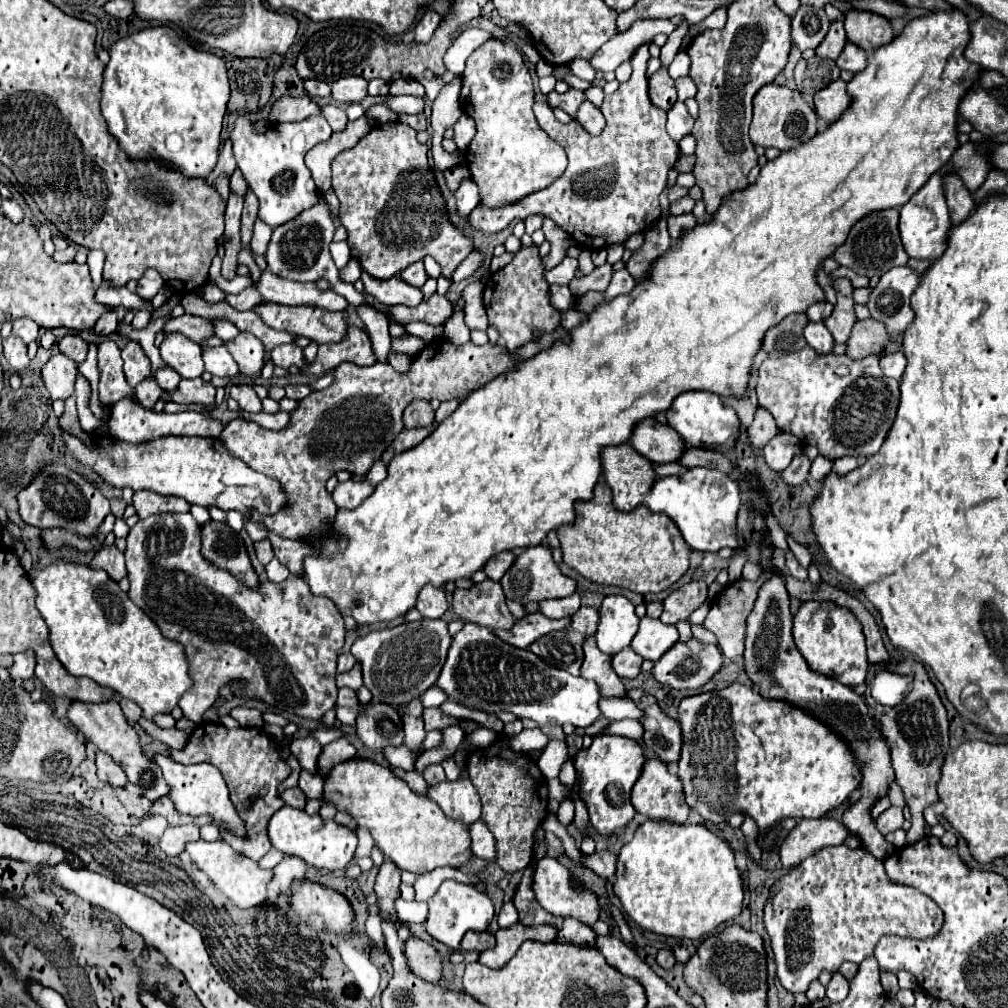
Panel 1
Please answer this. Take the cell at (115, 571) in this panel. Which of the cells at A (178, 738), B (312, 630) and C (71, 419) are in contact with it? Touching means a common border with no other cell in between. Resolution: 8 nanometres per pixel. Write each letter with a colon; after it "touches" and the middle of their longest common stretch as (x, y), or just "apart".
A: apart
B: touches (125, 564)
C: apart

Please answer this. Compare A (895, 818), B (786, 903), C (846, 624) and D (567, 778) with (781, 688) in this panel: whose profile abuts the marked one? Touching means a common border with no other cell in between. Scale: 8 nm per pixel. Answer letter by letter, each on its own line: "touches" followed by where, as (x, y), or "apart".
A: touches (878, 829)
B: touches (871, 853)
C: touches (807, 662)
D: apart

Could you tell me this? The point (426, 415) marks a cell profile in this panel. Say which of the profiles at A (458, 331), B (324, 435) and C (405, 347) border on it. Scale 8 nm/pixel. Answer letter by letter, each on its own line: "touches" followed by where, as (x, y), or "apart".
A: apart
B: touches (408, 404)
C: apart

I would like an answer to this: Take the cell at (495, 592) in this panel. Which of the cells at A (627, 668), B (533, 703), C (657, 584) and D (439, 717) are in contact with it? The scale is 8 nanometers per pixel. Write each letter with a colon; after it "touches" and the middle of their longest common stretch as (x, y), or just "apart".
A: apart
B: touches (478, 624)
C: apart
D: apart

